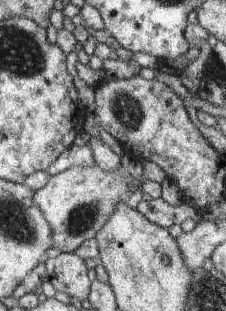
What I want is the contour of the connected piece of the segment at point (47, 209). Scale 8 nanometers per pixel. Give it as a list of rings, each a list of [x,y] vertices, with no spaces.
[[[75,166],[51,175],[47,184],[33,194],[41,214],[53,231],[53,247],[61,253],[74,253],[83,242],[93,239],[113,214],[121,198],[129,192],[129,174],[125,167],[117,172],[104,171],[99,166]]]

